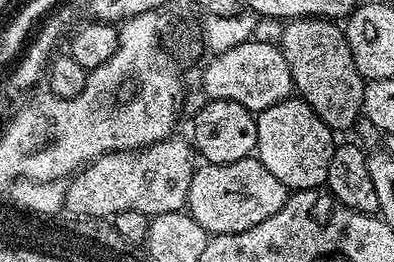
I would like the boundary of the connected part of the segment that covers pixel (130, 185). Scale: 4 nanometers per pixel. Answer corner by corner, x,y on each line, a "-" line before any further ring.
170,136
142,146
140,150
116,150
114,154
103,154
81,167
68,179
65,187
65,210
70,215
107,216
112,219
119,212
134,210
147,215
166,214
176,210
184,211
189,200
189,189
195,169
195,150
190,139

